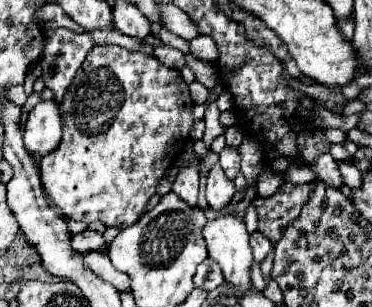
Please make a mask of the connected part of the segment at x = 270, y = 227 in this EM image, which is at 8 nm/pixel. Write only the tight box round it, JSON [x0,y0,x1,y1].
[254,181,314,243]

